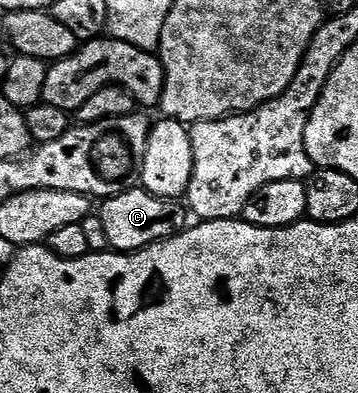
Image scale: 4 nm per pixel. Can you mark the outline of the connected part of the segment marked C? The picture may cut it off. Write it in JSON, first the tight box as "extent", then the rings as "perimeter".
{"extent":[98,186,194,253],"perimeter":[[[142,186],[130,188],[126,193],[103,200],[99,204],[98,214],[106,228],[106,241],[116,253],[141,251],[155,243],[161,243],[189,231],[194,225],[194,216],[180,199],[167,199],[150,193]]]}

